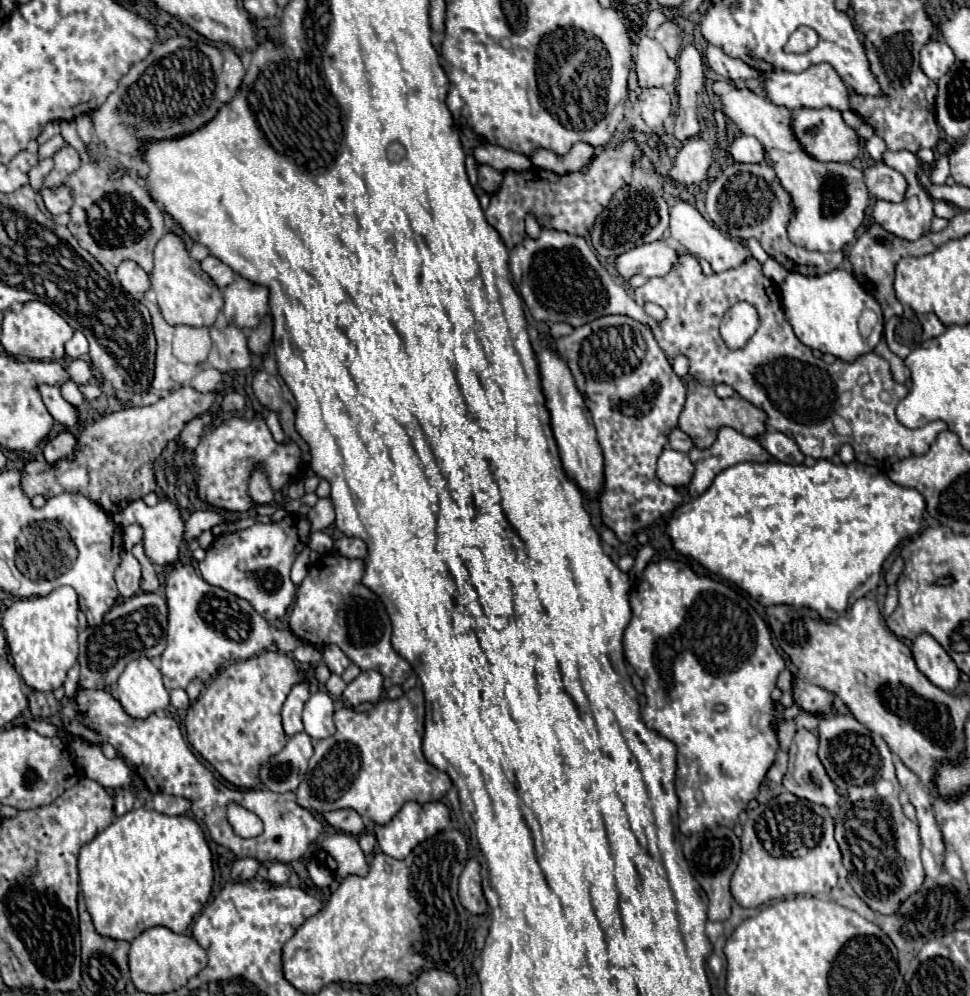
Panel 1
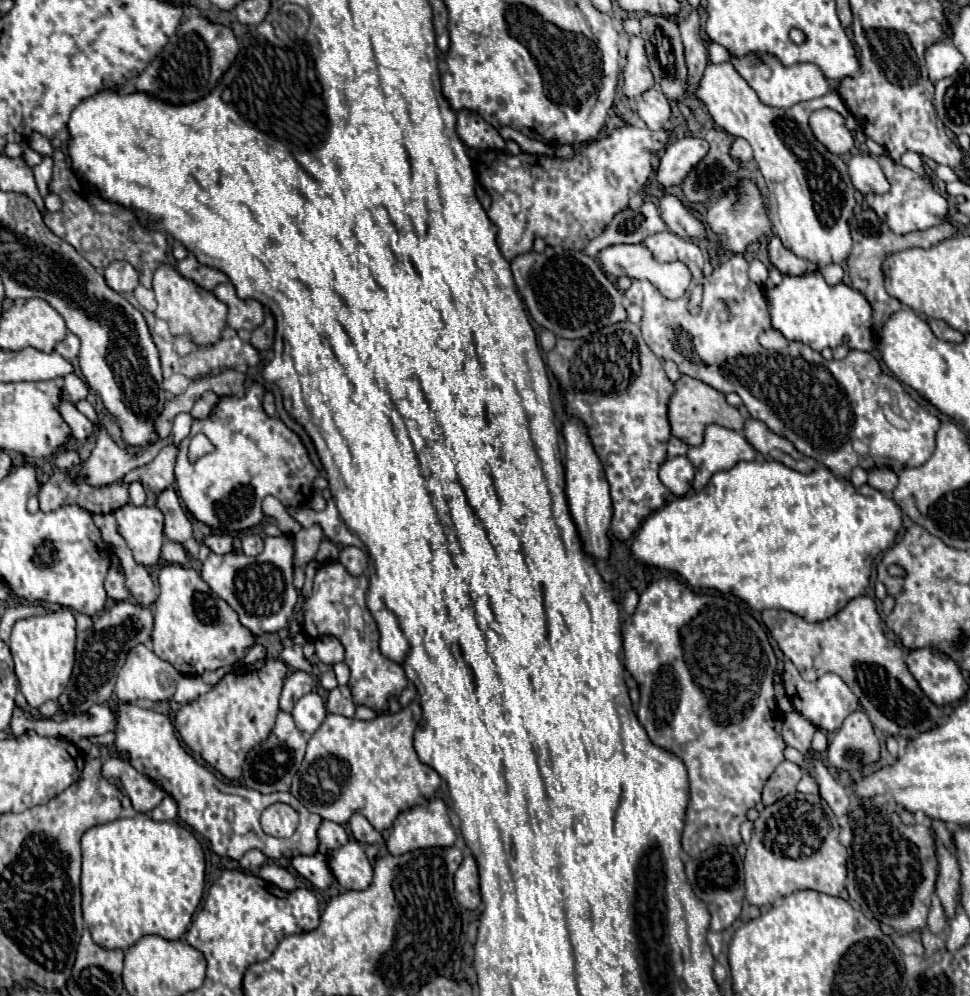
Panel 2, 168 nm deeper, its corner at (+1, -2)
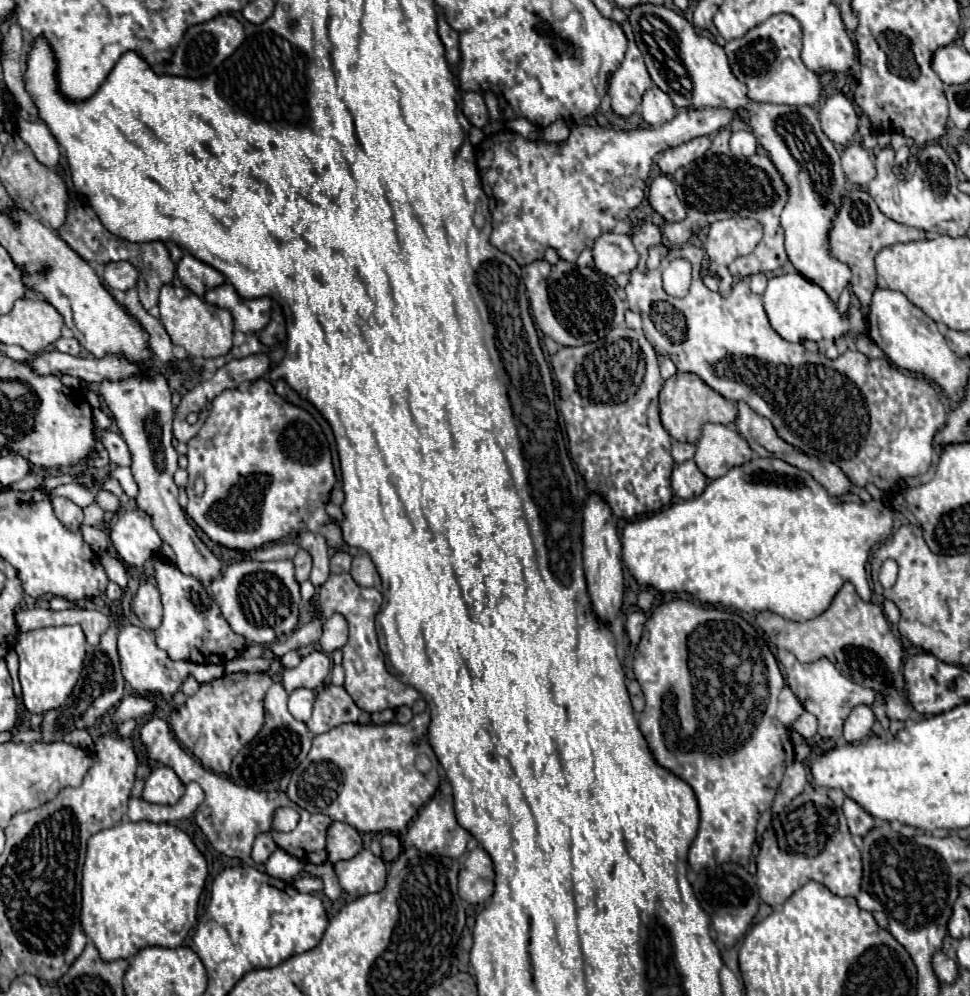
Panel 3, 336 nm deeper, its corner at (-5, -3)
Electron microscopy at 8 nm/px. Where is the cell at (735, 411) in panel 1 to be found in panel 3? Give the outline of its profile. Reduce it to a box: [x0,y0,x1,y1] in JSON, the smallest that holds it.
[660,372,738,444]

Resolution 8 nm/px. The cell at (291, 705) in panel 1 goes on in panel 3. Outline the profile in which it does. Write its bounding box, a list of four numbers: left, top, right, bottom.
[282,652,330,694]

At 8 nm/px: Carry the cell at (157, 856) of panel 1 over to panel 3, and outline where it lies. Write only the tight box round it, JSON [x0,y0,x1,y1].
[82,822,208,962]

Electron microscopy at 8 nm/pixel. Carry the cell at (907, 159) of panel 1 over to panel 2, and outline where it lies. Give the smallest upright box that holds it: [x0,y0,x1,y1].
[864,155,948,235]

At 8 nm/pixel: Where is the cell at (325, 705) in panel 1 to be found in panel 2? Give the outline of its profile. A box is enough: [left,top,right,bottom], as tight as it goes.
[292,691,326,735]

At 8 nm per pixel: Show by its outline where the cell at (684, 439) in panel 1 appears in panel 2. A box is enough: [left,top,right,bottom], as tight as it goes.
[668,437,688,457]

